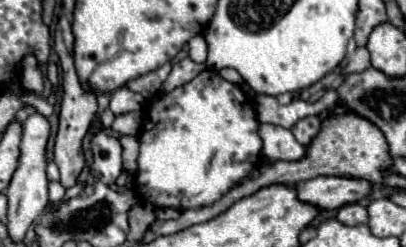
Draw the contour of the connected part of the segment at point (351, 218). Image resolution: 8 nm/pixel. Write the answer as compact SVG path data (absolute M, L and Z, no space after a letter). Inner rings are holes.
M352 203L352 205L344 205L338 211L338 219L344 225L360 225L360 223L366 223L368 221L368 213L366 213L366 209L362 205Z

